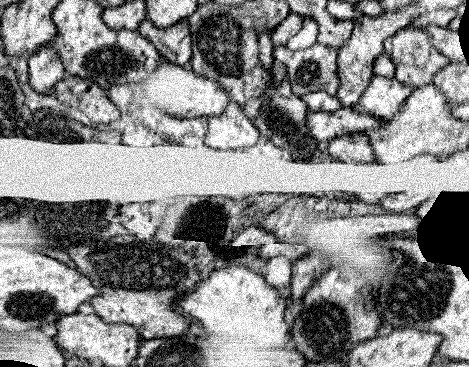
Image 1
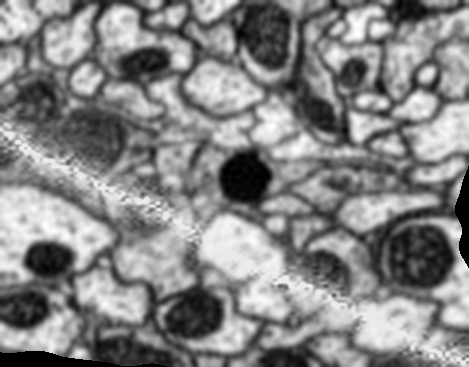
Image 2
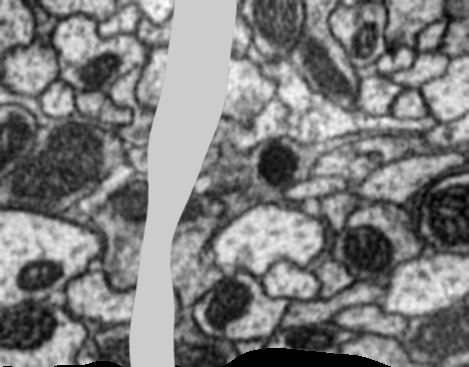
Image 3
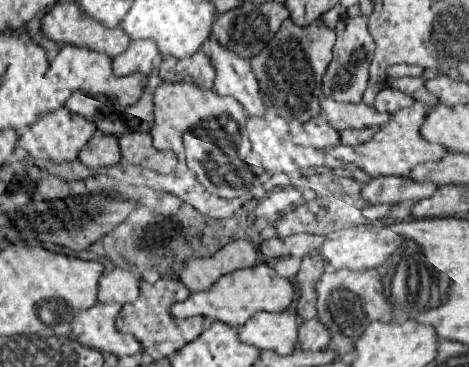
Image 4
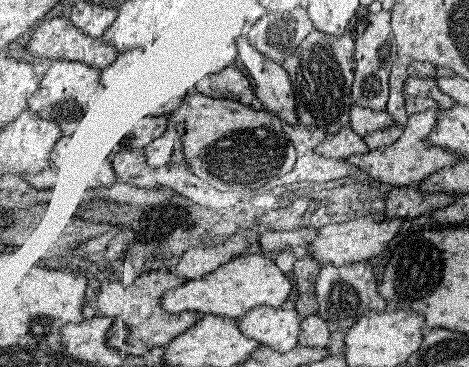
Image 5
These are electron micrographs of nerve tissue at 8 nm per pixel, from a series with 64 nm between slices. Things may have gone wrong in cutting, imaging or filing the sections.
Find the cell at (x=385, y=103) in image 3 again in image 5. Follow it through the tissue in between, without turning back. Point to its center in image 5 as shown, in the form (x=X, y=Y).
(x=345, y=144)

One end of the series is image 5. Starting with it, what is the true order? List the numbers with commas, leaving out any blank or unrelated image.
5, 4, 3, 2, 1

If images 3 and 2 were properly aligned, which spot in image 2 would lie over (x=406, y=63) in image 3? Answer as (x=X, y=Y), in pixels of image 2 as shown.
(x=388, y=101)

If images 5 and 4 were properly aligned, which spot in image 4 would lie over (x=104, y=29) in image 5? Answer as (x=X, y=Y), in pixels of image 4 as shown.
(x=111, y=22)

